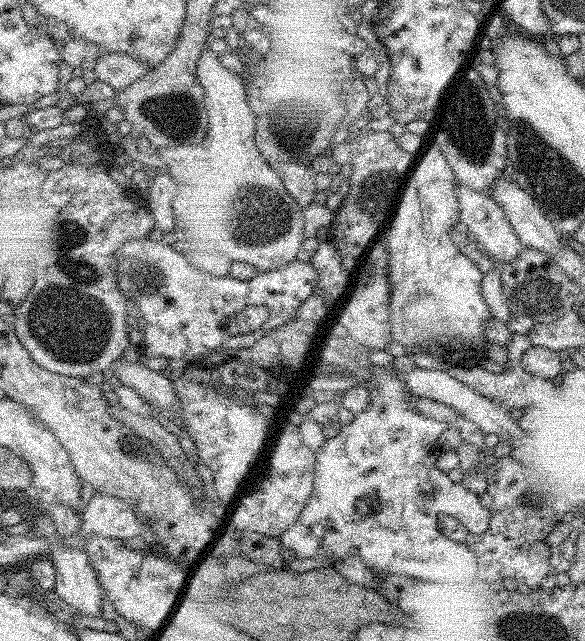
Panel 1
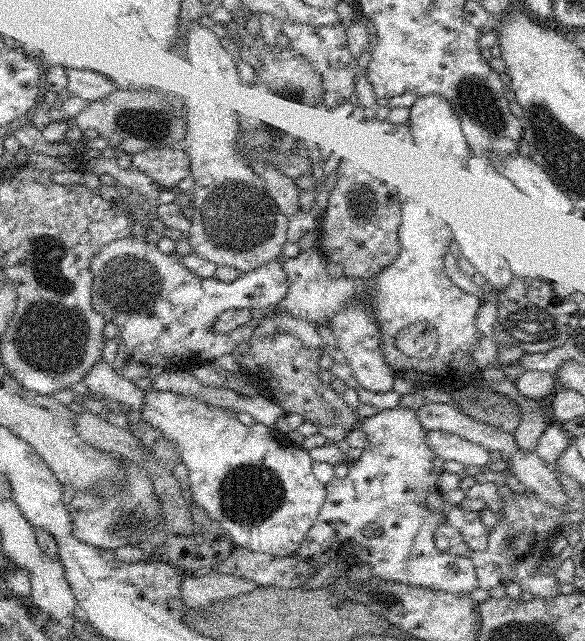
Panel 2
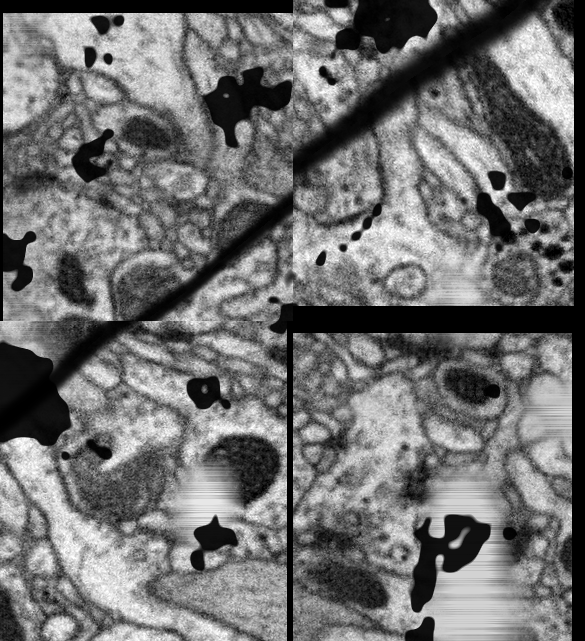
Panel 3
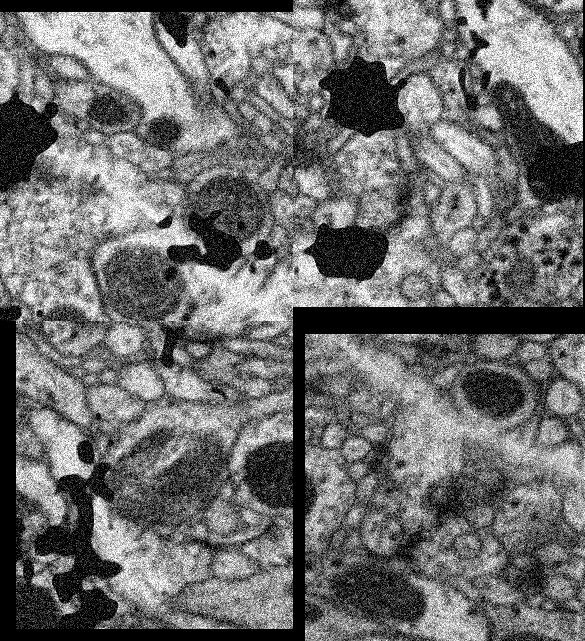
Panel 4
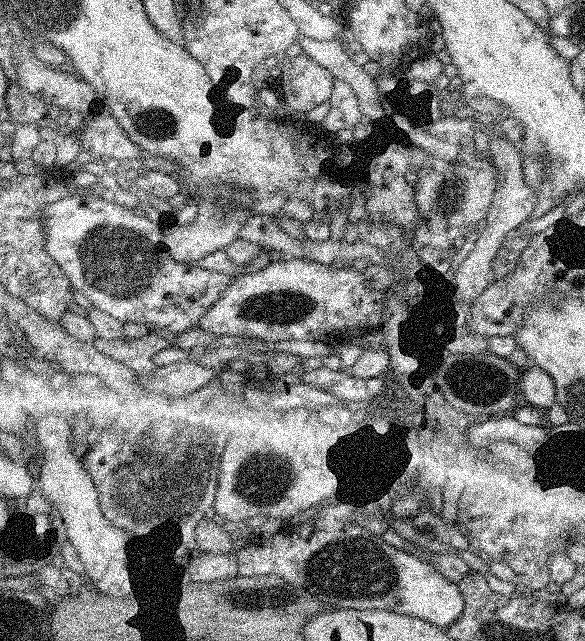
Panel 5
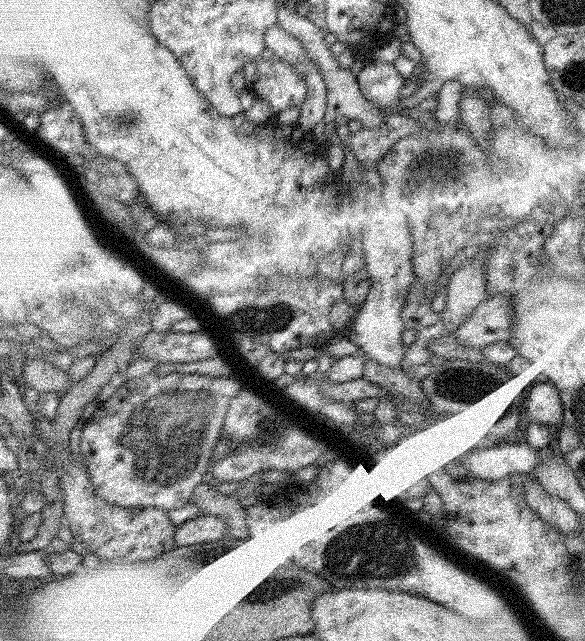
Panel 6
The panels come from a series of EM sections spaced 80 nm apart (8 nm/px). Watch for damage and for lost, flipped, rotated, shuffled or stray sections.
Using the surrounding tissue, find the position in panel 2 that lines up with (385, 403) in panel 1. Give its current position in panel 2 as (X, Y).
(392, 440)

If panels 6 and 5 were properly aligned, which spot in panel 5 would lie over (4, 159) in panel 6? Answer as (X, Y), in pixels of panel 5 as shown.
(11, 200)

